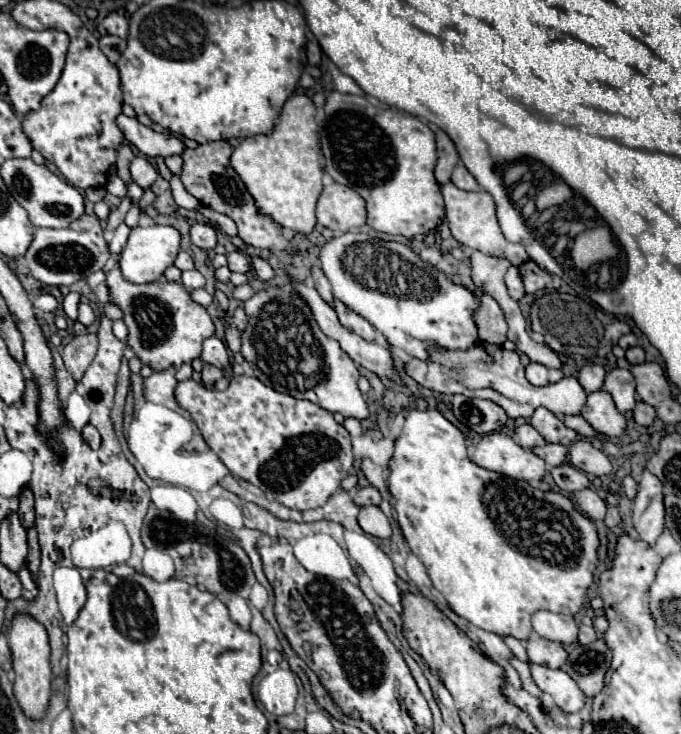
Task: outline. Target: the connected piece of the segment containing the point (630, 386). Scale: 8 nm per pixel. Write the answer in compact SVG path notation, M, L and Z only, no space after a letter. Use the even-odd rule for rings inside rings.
M612 369L608 375L606 375L606 381L604 381L604 391L608 391L618 407L618 411L626 413L626 411L632 411L634 405L636 405L636 383L634 383L634 377L628 369Z

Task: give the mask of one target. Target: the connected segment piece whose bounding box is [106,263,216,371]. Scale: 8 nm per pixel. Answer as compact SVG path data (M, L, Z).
M116 263L110 271L106 271L106 285L110 289L112 303L116 303L124 313L122 321L128 327L128 347L138 355L138 359L144 365L150 365L154 371L164 371L164 367L180 367L182 363L192 363L196 357L200 357L204 339L216 333L216 327L208 311L196 301L192 301L190 291L182 283L174 283L174 281L154 281L154 283L142 283L142 285L128 283L124 281L120 267Z

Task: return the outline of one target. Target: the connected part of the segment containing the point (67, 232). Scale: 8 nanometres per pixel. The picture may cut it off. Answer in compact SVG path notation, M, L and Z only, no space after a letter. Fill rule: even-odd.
M82 215L78 221L70 223L64 229L36 229L34 241L26 251L26 261L32 275L44 285L56 285L56 287L60 285L70 287L72 283L104 269L108 259L110 259L110 251L102 225L98 217L90 217L90 215Z

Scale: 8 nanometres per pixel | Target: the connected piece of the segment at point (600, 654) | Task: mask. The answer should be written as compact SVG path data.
M602 637L588 645L574 645L568 655L568 663L562 667L584 691L586 697L594 697L604 687L604 675L610 667L612 651Z

